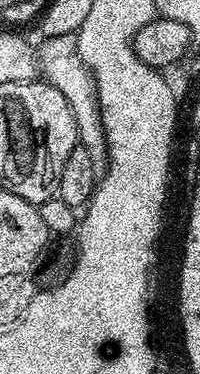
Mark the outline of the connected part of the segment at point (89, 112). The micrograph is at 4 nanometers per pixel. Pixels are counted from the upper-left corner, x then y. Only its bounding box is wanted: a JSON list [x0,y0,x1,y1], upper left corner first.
[38,34,108,175]

